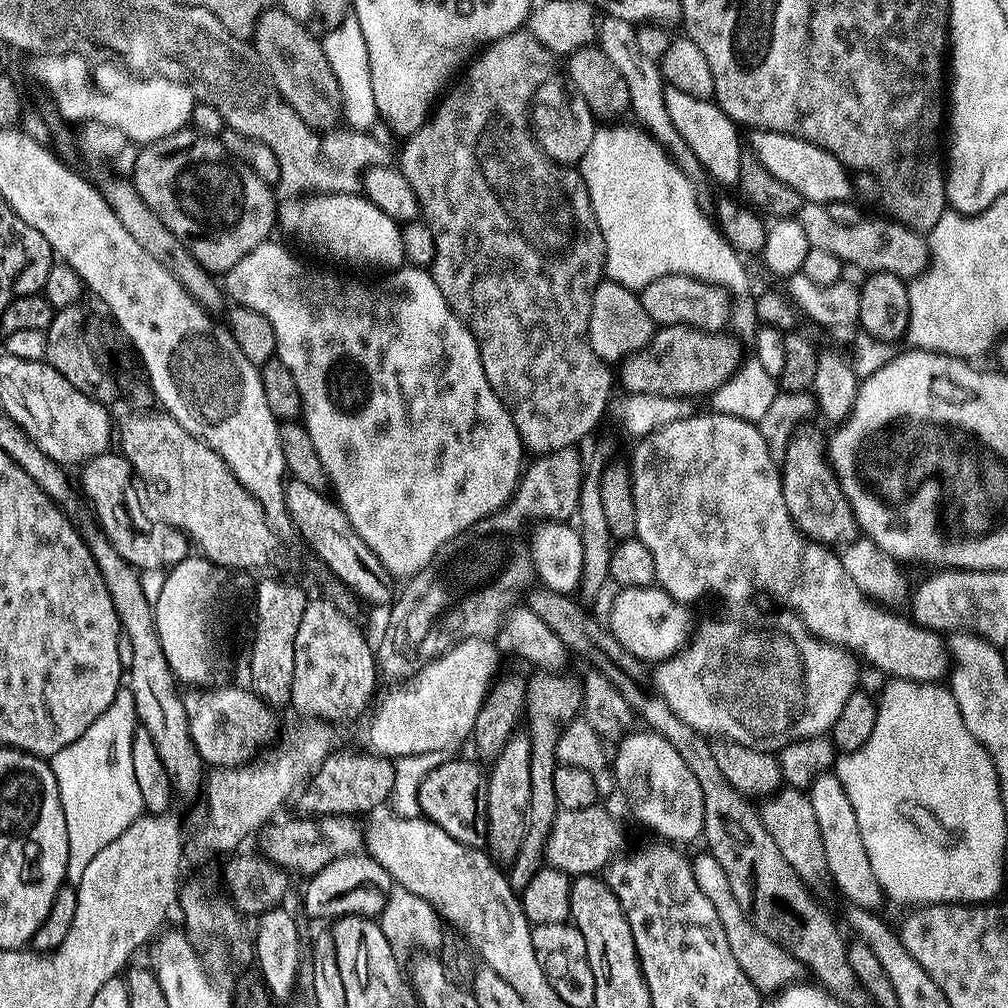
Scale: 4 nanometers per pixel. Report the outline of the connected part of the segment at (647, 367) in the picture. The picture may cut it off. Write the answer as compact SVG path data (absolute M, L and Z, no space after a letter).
M687 324L657 327L652 333L652 341L619 365L619 387L621 384L628 394L641 392L659 396L707 397L718 391L739 370L746 356L739 343L741 341L735 335L724 330L706 332L702 328L690 328Z

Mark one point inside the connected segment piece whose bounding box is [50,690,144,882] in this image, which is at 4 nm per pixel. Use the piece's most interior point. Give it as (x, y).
(95, 774)

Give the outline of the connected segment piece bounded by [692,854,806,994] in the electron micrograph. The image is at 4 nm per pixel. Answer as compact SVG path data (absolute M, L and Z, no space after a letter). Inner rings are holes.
M711 854L703 855L692 860L694 882L698 882L698 890L702 890L702 894L710 898L714 910L718 910L718 922L722 922L722 930L726 930L726 942L730 942L730 951L738 966L742 966L742 974L746 974L746 978L750 978L750 982L762 994L775 994L788 985L797 983L803 977L800 975L805 975L804 965L799 964L787 950L778 946L778 942L766 938L766 934L762 934L748 921L747 914L742 906L738 906L730 890L730 882L726 882L726 870L718 866L718 858Z

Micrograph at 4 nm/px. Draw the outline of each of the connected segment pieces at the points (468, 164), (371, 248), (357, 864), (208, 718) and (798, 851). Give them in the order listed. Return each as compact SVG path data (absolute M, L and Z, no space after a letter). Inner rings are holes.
M526 30L511 32L506 34L506 38L498 38L493 44L487 45L467 65L463 75L447 89L446 95L435 105L434 111L425 120L424 125L403 141L404 149L400 152L400 162L398 162L398 169L406 176L407 182L410 182L414 194L417 195L419 215L434 234L434 258L430 265L434 282L438 282L438 290L442 290L442 298L446 298L446 302L452 307L457 318L474 334L478 342L482 366L486 370L486 378L494 394L498 394L498 398L508 407L508 412L520 435L520 441L532 454L543 454L579 445L581 443L579 440L583 436L590 435L599 426L600 419L608 408L608 399L612 396L612 384L614 388L613 369L611 372L608 369L611 367L600 360L598 354L594 354L588 341L588 323L594 290L600 285L601 280L605 279L604 239L592 209L588 187L584 185L584 179L580 177L575 167L557 164L540 149L530 127L532 99L547 80L553 79L552 63L554 63L552 52L546 50L546 46L542 46L542 42L538 42ZM544 316L564 316L564 320L560 320L560 336L564 336L564 376L524 376L524 368L532 368L532 364L540 364L540 336L544 336L544 332L552 332L552 324L544 324Z
M308 194L303 198L288 198L285 204L283 201L282 208L278 216L279 227L293 232L304 244L324 248L332 260L341 260L356 268L384 268L380 270L395 270L405 263L401 225L363 194Z
M359 852L335 859L307 881L304 910L312 918L340 919L341 916L378 916L386 905L392 879L372 856Z
M192 686L183 693L188 719L188 736L194 742L205 765L217 769L247 765L260 740L271 738L276 724L273 711L256 695L244 688Z
M791 786L779 789L773 796L767 797L759 807L760 820L774 840L775 846L782 853L782 858L790 863L791 868L809 891L816 892L819 886L827 885L828 867L825 851L822 847L821 831L814 815L813 804L801 790Z

